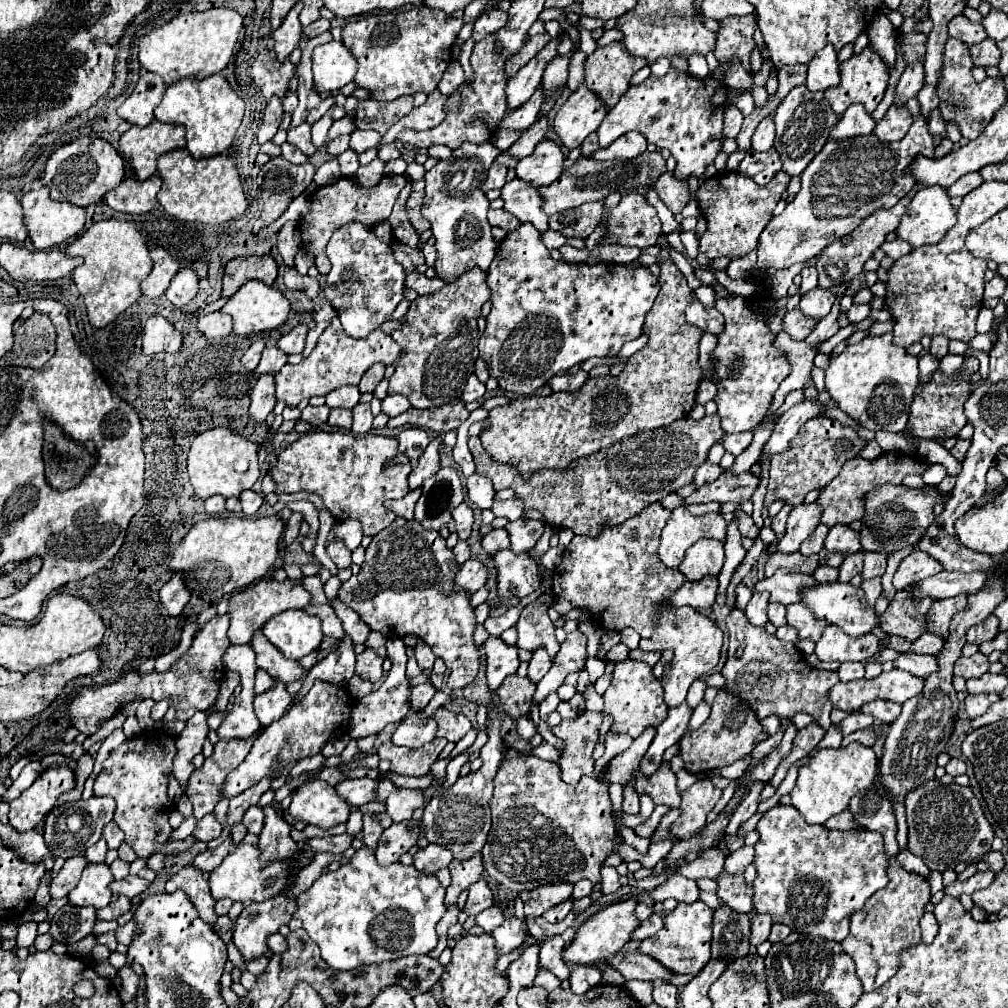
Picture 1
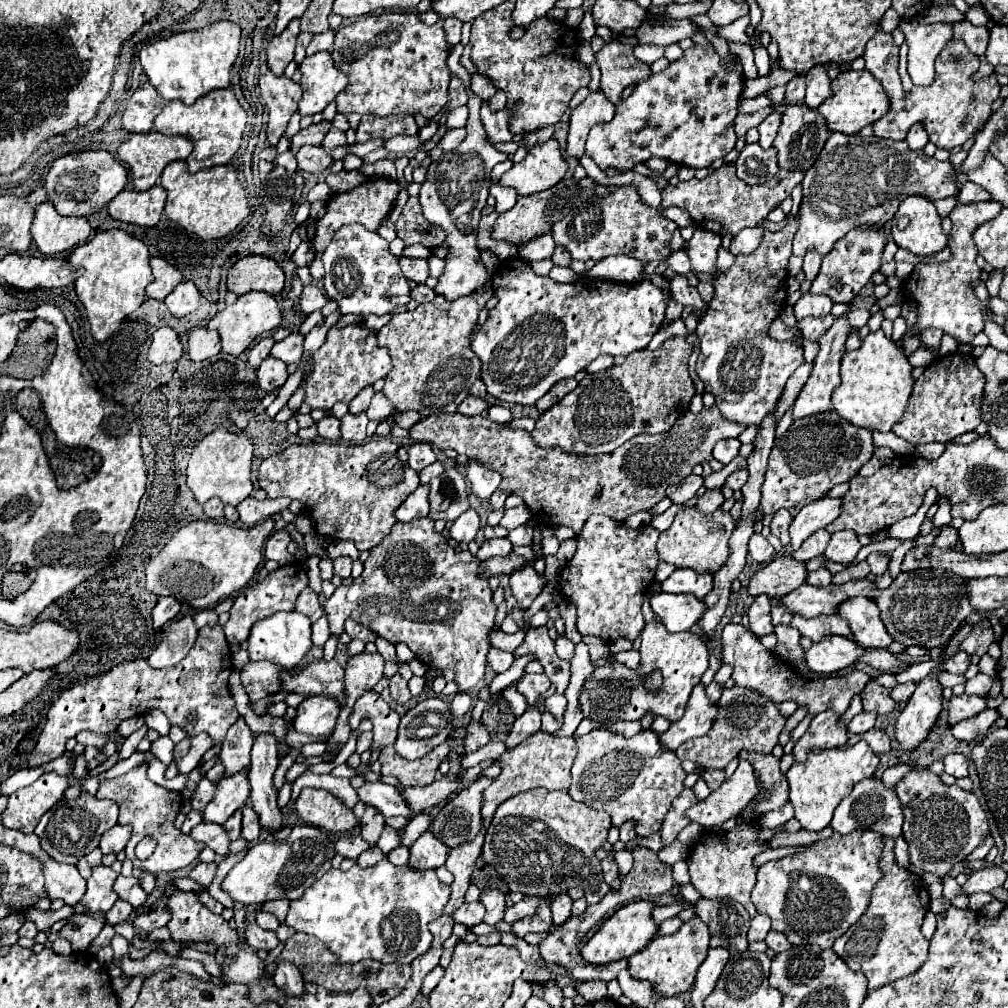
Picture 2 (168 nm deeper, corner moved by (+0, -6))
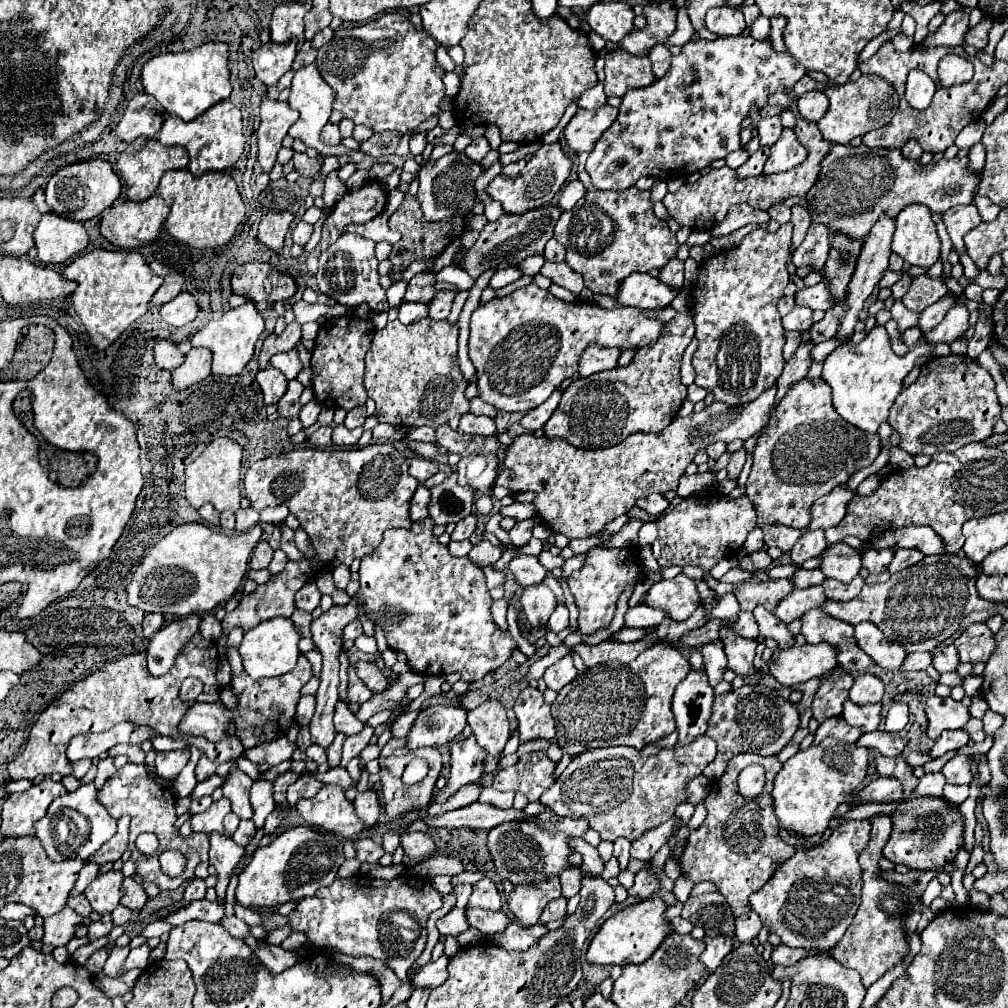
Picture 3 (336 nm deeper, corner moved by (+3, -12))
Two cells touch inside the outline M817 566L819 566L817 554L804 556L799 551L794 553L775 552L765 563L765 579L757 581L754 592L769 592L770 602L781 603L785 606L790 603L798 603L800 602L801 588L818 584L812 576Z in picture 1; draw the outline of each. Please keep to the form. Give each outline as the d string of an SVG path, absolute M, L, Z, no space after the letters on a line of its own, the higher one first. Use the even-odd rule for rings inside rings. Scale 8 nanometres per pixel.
M775 552L765 563L765 577L771 577L777 569L785 568L795 573L812 575L819 566L819 557L817 554L804 556L801 552L781 553Z
M780 568L763 580L757 581L754 592L769 592L770 602L790 605L790 603L800 602L800 589L814 586L818 582L812 575L805 575Z

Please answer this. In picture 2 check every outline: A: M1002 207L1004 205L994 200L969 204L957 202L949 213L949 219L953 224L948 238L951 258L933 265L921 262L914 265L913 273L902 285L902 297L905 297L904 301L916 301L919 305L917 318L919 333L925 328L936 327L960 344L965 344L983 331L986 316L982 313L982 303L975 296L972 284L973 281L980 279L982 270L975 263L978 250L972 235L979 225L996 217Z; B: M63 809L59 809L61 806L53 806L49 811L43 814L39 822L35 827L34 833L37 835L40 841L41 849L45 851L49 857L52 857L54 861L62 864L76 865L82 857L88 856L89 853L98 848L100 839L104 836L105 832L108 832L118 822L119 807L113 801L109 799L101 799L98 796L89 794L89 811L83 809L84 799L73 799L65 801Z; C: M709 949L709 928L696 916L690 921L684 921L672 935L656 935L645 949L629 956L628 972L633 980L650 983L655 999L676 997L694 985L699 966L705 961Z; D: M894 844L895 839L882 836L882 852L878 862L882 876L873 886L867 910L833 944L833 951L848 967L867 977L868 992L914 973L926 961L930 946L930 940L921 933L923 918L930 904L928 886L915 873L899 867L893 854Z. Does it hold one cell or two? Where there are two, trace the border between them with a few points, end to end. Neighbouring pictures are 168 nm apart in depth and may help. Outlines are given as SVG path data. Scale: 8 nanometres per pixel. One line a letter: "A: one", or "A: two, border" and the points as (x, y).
A: one
B: one
C: one
D: one

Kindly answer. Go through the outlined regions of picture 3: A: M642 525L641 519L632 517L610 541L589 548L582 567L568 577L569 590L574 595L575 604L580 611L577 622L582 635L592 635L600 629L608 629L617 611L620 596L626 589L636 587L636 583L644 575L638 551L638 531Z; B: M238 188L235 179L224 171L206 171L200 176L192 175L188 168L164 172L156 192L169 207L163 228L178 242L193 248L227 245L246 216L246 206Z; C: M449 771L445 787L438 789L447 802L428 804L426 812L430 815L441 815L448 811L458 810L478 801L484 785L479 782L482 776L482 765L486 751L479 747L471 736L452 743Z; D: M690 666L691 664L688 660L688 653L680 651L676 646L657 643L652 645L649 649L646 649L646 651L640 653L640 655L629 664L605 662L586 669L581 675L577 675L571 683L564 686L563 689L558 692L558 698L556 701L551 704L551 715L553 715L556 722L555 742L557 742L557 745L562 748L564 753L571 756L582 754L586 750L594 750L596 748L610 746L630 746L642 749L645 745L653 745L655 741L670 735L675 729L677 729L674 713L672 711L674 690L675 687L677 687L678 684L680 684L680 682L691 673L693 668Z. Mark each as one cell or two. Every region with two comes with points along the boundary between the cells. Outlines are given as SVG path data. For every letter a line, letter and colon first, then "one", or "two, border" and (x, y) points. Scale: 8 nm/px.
A: two, border (601, 545), (609, 547), (637, 546)
B: one
C: two, border (478, 781), (467, 782), (446, 799)
D: one

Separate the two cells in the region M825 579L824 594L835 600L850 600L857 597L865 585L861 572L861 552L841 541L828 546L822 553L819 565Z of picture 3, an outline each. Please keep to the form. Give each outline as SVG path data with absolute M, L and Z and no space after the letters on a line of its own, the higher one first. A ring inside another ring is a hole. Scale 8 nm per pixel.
M843 541L834 543L823 551L819 568L825 578L850 583L861 572L861 552Z
M859 574L850 583L841 583L837 579L825 578L821 584L827 598L839 601L850 600L860 594L865 585L865 578Z

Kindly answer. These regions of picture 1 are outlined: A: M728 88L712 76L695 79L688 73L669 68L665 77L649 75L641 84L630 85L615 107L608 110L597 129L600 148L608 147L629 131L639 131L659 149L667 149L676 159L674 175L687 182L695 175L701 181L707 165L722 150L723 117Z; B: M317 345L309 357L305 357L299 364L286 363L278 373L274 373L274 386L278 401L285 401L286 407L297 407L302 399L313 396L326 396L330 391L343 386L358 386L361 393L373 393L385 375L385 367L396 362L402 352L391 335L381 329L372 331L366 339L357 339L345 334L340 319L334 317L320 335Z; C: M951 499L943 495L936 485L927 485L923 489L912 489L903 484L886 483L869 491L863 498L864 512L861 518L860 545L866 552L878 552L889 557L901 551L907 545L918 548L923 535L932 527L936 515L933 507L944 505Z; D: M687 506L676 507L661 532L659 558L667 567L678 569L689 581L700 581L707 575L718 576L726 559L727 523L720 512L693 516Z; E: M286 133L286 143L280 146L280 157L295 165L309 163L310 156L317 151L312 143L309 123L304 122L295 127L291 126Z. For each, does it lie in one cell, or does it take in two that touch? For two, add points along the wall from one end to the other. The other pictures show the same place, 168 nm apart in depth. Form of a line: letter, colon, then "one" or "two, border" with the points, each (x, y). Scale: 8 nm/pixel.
A: one
B: two, border (386, 365), (381, 362), (375, 362), (362, 375), (358, 385)
C: one
D: two, border (724, 541), (713, 537), (699, 538), (685, 552), (678, 568)
E: two, border (286, 142), (298, 147), (309, 156)

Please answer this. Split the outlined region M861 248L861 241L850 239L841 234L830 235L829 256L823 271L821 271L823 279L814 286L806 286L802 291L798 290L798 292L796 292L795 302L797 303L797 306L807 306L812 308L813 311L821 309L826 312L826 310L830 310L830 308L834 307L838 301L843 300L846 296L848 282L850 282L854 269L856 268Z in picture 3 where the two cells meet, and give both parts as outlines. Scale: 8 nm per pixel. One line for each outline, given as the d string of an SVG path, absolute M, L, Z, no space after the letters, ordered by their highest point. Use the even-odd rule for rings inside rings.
M841 234L830 235L829 256L821 275L829 282L830 291L838 301L846 296L861 248L861 241Z
M823 278L814 286L806 286L795 294L797 306L807 306L813 311L821 309L826 312L837 304L838 300L830 291L829 282Z

